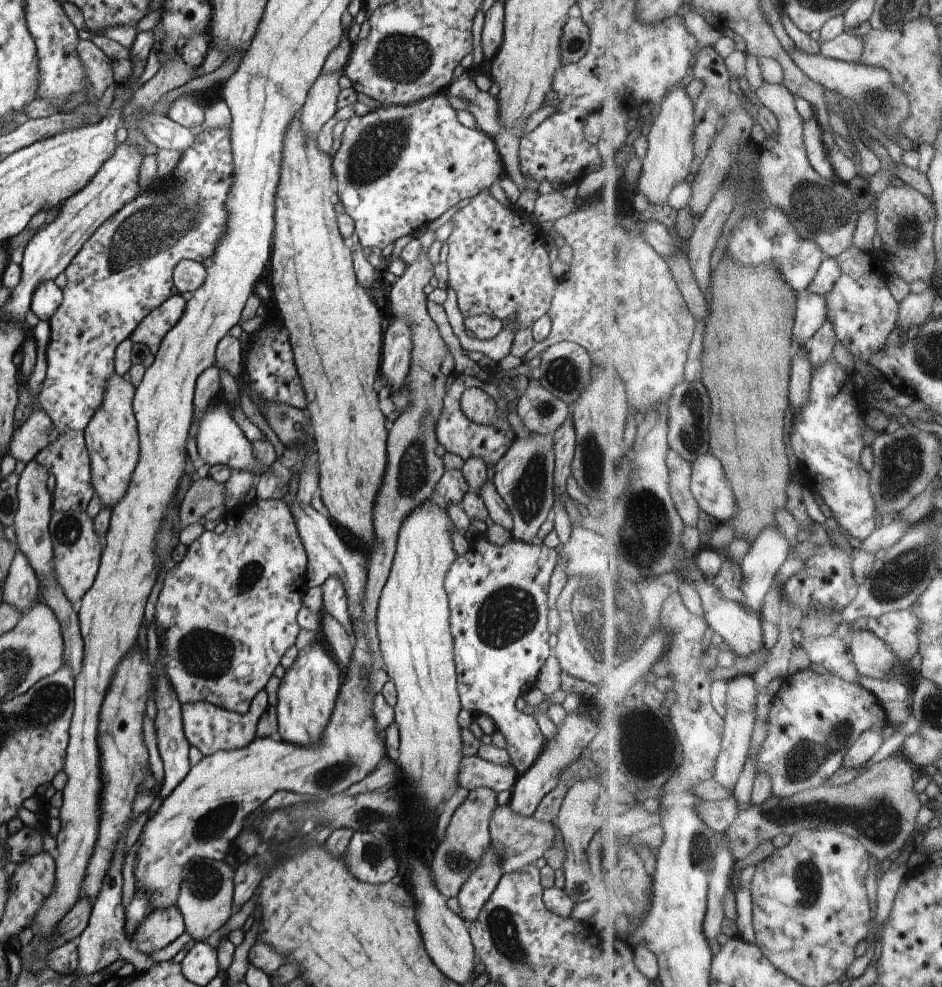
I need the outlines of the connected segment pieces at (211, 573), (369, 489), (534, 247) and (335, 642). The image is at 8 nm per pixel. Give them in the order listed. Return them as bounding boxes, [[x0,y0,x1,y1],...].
[[155,499,307,714],[270,118,388,553],[445,189,558,332],[321,610,353,668]]

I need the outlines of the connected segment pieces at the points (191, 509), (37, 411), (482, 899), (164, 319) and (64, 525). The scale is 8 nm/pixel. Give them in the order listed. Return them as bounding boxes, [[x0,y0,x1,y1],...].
[[178,476,224,528],[8,408,58,464],[457,844,502,921],[129,294,186,355],[49,508,104,605]]

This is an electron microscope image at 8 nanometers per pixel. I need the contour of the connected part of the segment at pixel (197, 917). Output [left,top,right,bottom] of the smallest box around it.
[176,860,236,941]

